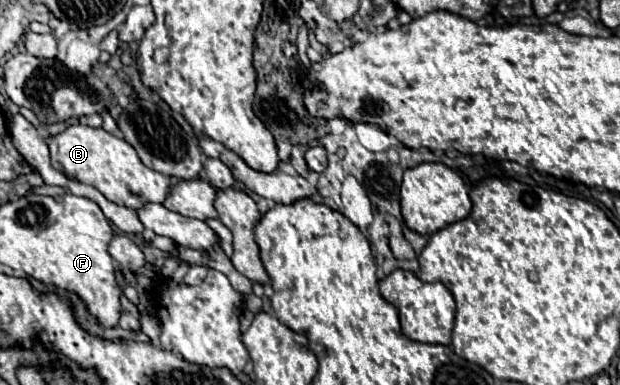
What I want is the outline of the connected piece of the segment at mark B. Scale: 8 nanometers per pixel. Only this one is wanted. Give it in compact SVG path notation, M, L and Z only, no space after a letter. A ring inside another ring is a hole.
M69 125L63 133L49 137L51 165L65 173L65 177L99 189L109 201L127 209L139 209L145 203L163 203L169 191L169 177L149 169L141 163L135 149L121 137L107 133L101 127Z

